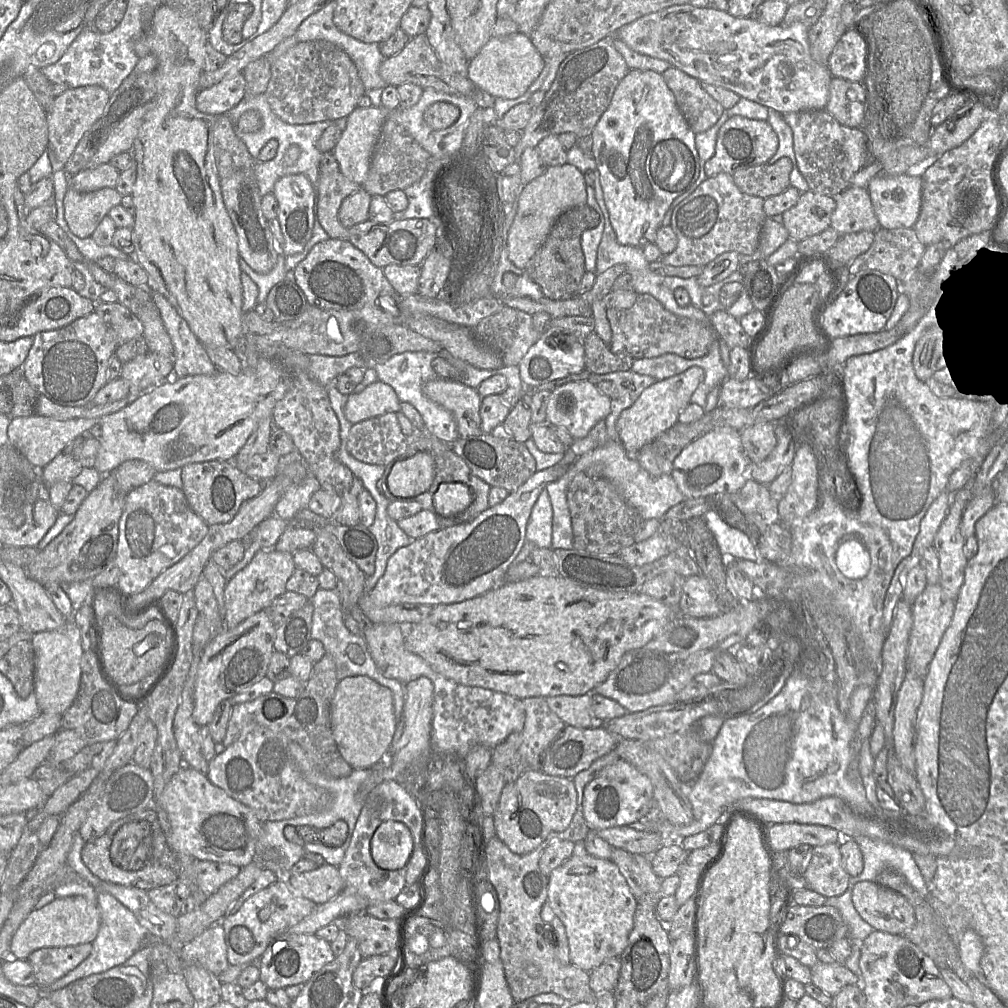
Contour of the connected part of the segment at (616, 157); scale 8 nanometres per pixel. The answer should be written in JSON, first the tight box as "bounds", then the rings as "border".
{"bounds":[592,69,699,247],"border":[[[631,69],[618,83],[611,102],[592,133],[592,154],[599,170],[604,201],[617,241],[642,247],[653,243],[657,230],[672,201],[698,177],[699,155],[695,133],[679,110],[674,94],[662,74],[652,70]]]}

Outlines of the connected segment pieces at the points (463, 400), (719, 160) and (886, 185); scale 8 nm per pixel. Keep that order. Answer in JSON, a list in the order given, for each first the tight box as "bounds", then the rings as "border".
[{"bounds":[422,378,482,438],"border":[[[439,378],[426,382],[422,392],[432,402],[452,413],[459,438],[482,434],[480,417],[482,398],[477,389],[459,381]]]},{"bounds":[704,116,778,177],"border":[[[731,116],[720,128],[715,153],[705,162],[704,170],[707,177],[712,177],[719,173],[733,174],[738,169],[765,164],[776,153],[778,144],[778,135],[767,120]]]},{"bounds":[867,176,921,228],"border":[[[877,176],[867,190],[881,228],[913,228],[921,208],[920,176]]]}]

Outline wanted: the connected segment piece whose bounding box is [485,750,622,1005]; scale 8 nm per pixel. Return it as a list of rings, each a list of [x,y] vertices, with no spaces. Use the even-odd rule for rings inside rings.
[[[612,750],[579,772],[574,778],[577,791],[577,808],[569,827],[562,832],[553,832],[537,848],[528,854],[519,855],[512,852],[502,840],[494,836],[486,844],[486,864],[489,880],[494,887],[499,900],[499,917],[497,923],[497,940],[500,946],[505,977],[515,1002],[523,1002],[541,993],[555,993],[564,998],[568,1004],[590,1002],[596,1005],[596,994],[589,985],[589,973],[573,964],[563,965],[555,953],[555,937],[548,936],[551,927],[541,918],[541,909],[547,900],[548,876],[539,867],[542,852],[553,840],[569,840],[583,843],[590,828],[583,815],[583,801],[586,786],[597,777],[605,767],[622,759]],[[528,965],[537,966],[538,976],[530,977],[525,968]]]

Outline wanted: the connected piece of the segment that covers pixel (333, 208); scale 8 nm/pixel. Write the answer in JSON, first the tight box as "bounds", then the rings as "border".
{"bounds":[318,171,361,240],"border":[[[341,171],[321,174],[318,180],[318,217],[323,229],[333,239],[348,240],[349,228],[344,227],[338,216],[345,198],[357,193],[361,185],[351,181]]]}

